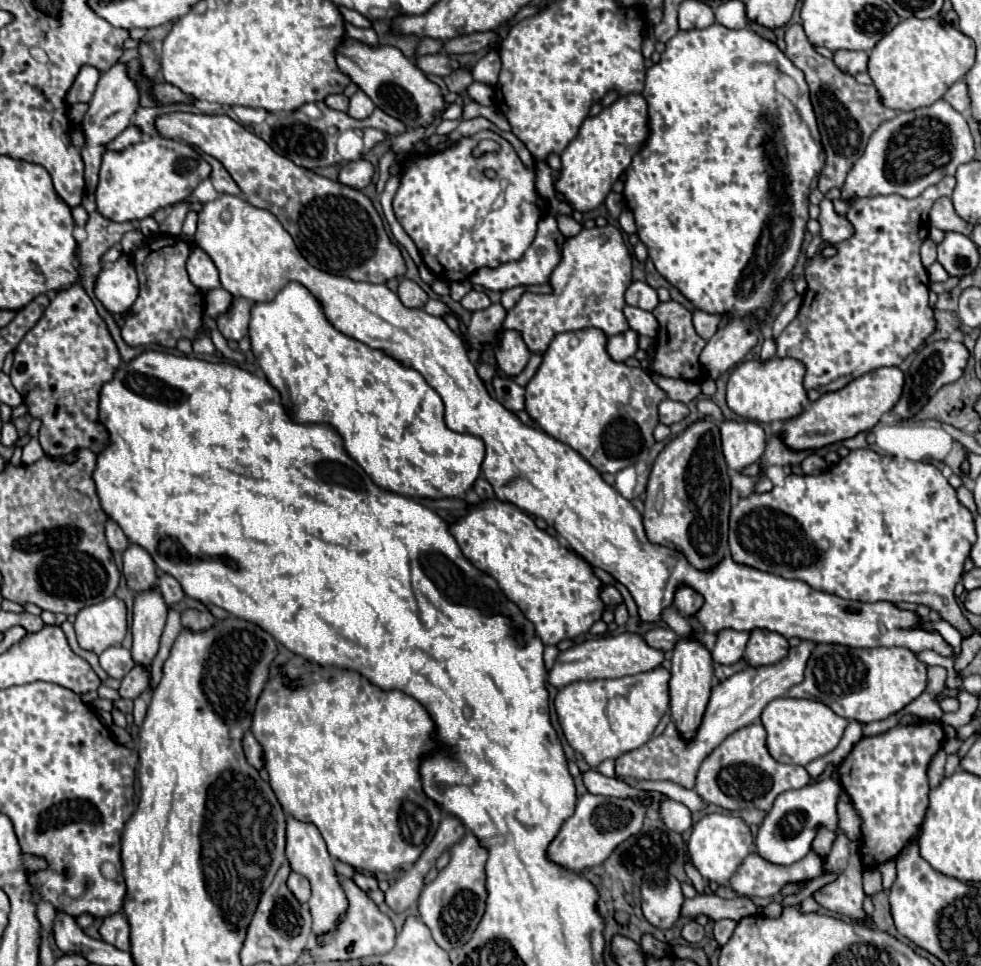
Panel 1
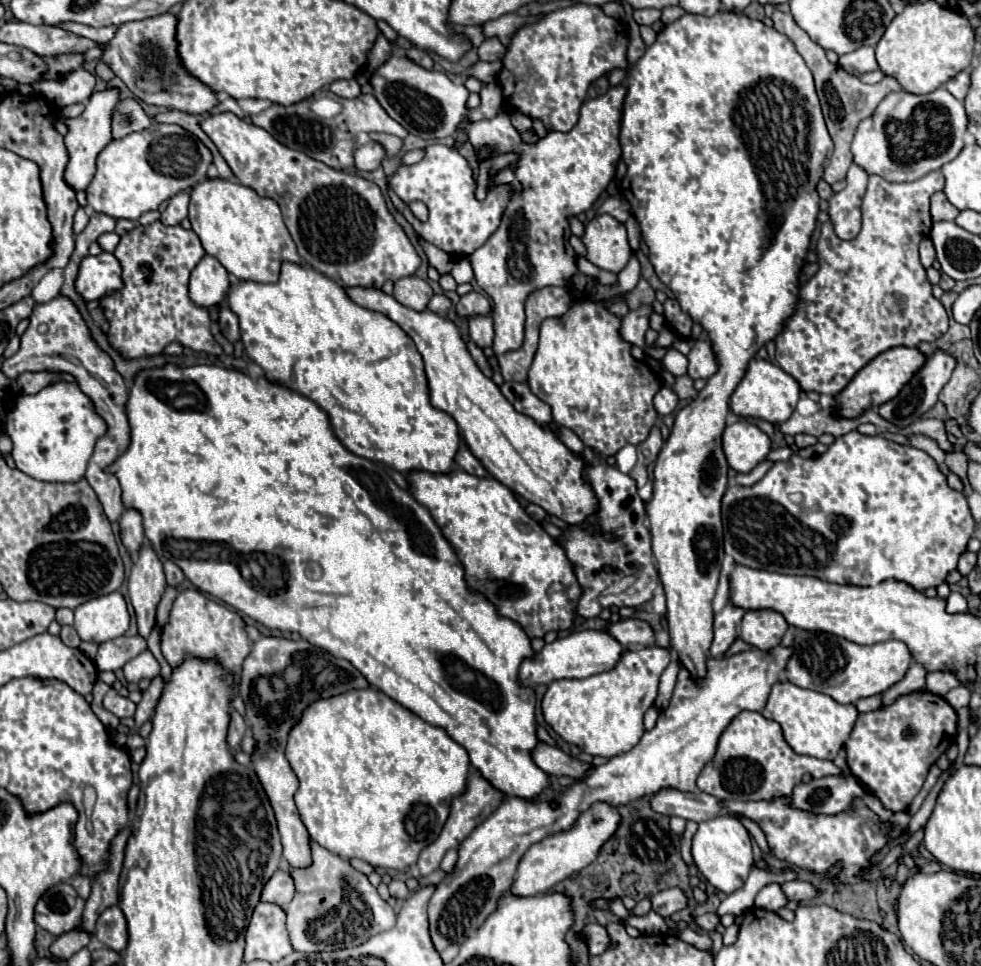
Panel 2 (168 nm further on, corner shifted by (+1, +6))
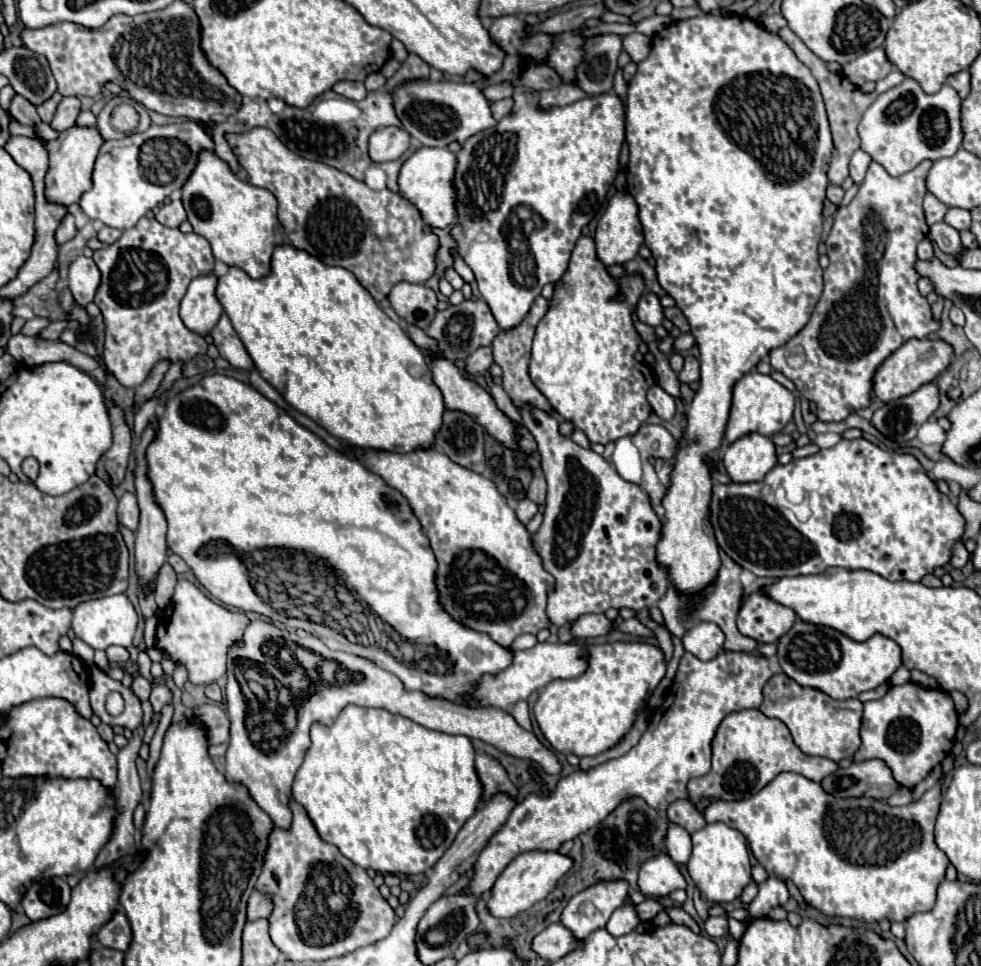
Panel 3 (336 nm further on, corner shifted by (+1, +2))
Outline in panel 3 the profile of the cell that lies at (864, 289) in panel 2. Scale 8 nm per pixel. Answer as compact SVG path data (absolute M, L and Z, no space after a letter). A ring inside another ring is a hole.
M927 159L913 171L891 177L879 163L871 161L865 179L859 185L859 193L849 205L839 207L835 213L831 233L825 241L831 263L823 271L825 287L809 323L785 345L769 353L771 367L791 379L801 397L817 403L817 419L823 423L843 421L853 411L869 407L873 399L873 375L877 367L905 341L913 337L925 339L939 329L939 323L933 321L931 305L917 289L919 275L913 271L917 243L929 233L921 205L923 195L927 193L925 171L929 171L929 167L931 161Z

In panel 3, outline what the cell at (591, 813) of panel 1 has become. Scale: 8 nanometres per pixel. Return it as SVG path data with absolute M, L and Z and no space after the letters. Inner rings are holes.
M529 851L525 855L519 855L505 867L505 871L497 877L495 885L489 891L487 899L487 909L493 917L513 917L521 911L527 911L533 907L537 901L545 899L549 891L557 885L559 877L565 875L571 869L573 861L567 855L559 855L557 851L543 853L543 851Z

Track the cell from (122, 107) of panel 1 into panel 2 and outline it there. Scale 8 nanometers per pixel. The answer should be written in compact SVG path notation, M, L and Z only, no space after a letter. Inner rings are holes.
M109 87L103 91L95 91L89 97L89 103L85 105L85 111L75 117L75 119L67 119L67 127L69 133L65 135L65 147L69 151L69 167L65 169L65 181L75 189L87 189L87 185L91 183L93 175L95 175L95 159L101 153L101 149L111 141L111 115L119 103L119 89L117 87Z

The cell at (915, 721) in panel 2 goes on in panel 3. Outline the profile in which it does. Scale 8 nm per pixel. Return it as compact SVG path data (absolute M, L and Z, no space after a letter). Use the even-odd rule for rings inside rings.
M913 681L891 685L885 697L865 703L861 725L863 743L855 753L855 761L883 759L901 785L915 787L935 765L939 765L949 755L955 743L957 725L959 717L947 691L939 687L921 687Z

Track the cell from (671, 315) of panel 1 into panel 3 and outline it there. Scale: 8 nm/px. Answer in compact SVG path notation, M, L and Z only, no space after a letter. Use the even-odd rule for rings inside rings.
M667 307L667 309L665 309L665 317L667 317L675 327L679 327L681 333L689 333L689 323L687 323L685 315L683 315L677 307Z

